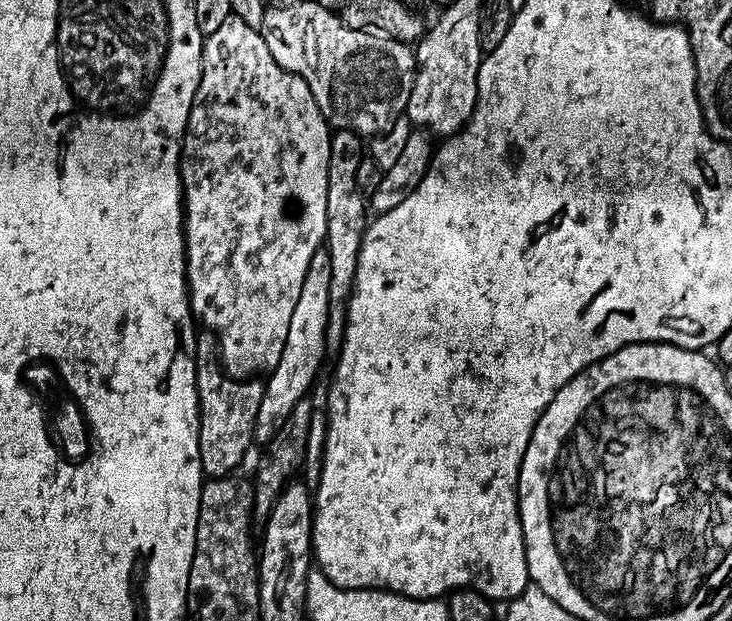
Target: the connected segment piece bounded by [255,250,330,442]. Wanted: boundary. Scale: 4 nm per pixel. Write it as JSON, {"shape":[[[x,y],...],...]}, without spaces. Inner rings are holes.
{"shape":[[[321,250],[310,258],[310,266],[306,270],[306,278],[302,282],[302,294],[298,298],[298,306],[294,306],[294,314],[290,318],[290,331],[286,333],[286,346],[282,346],[282,358],[278,358],[278,366],[267,373],[264,380],[262,402],[258,406],[255,439],[267,442],[278,434],[285,422],[290,418],[294,406],[309,395],[312,383],[324,364],[324,356],[328,352],[326,328],[328,311],[330,310],[330,254]]]}

